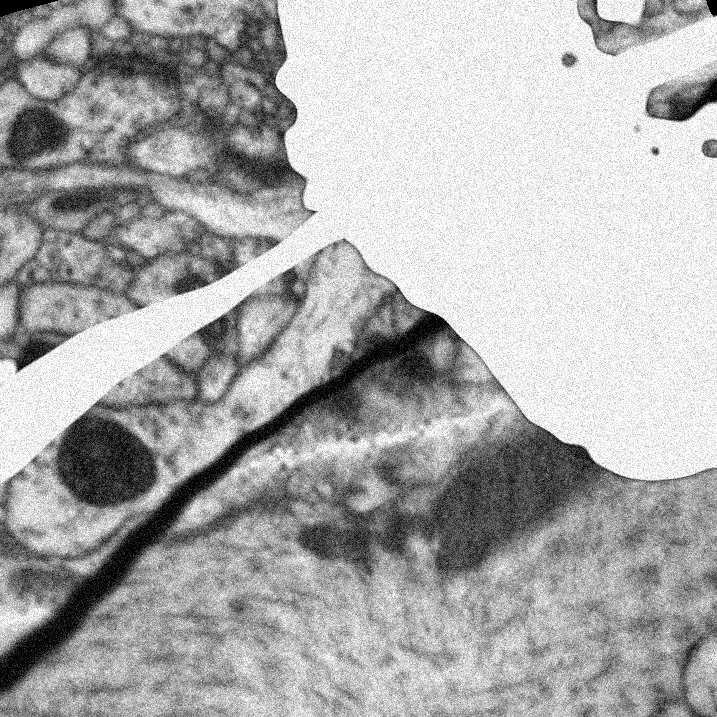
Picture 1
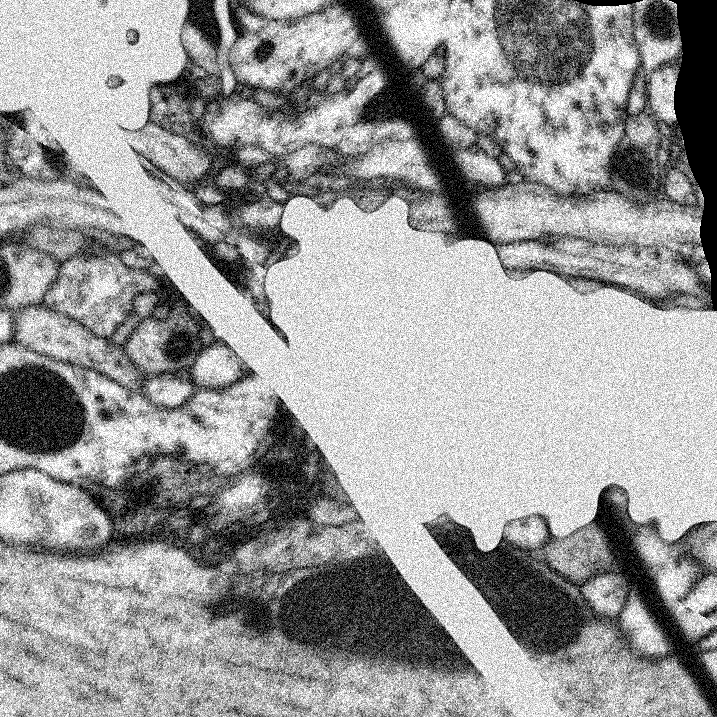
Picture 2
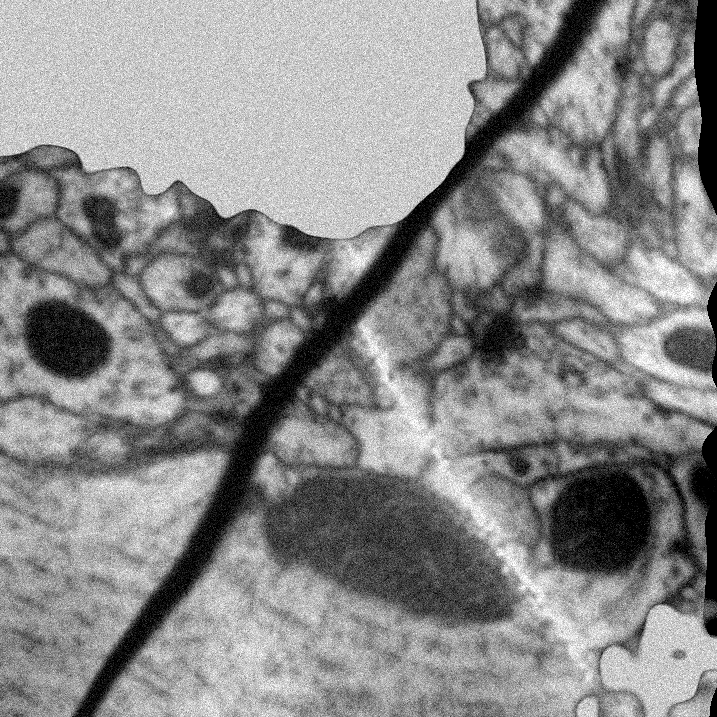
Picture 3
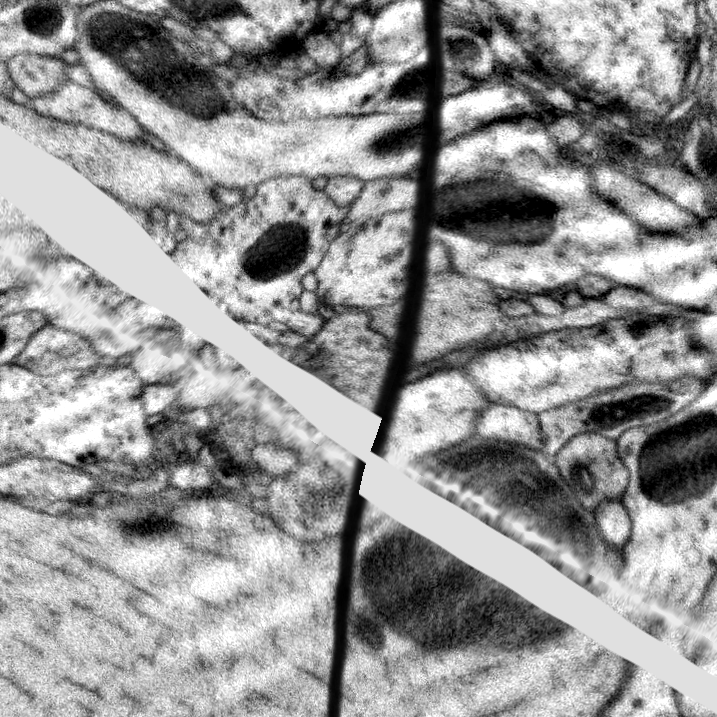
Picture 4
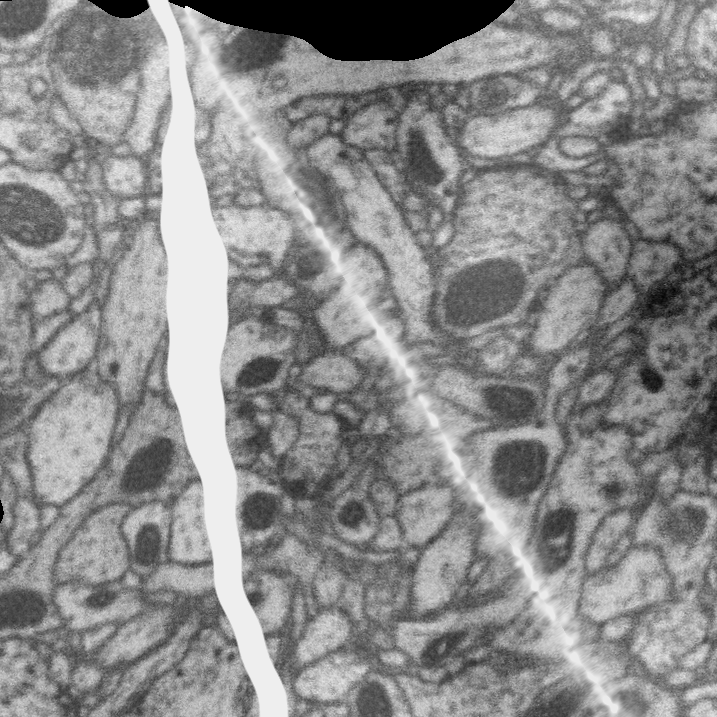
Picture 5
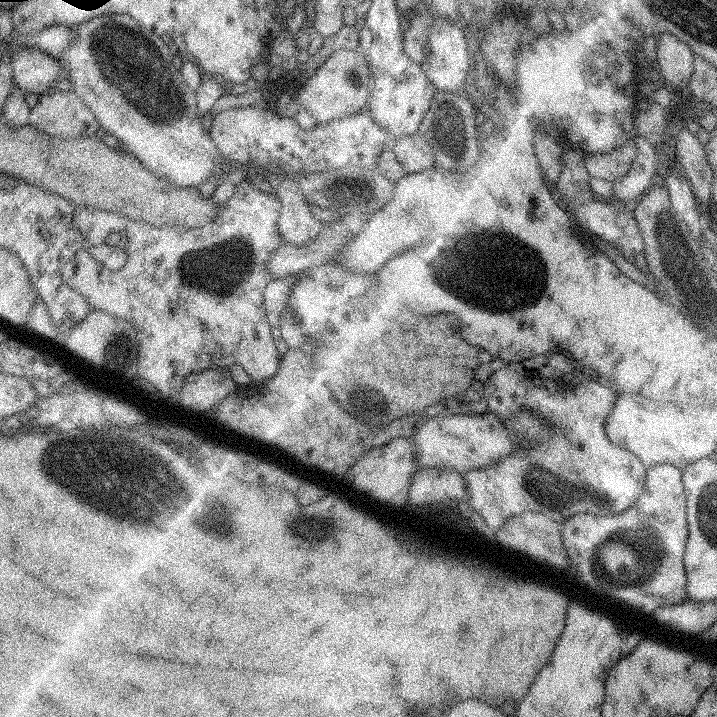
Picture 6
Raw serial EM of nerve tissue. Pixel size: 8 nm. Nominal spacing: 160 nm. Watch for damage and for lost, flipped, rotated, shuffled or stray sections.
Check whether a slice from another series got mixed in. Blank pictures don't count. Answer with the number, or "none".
5

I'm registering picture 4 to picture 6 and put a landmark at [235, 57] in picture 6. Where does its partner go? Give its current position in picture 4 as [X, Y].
[251, 27]

